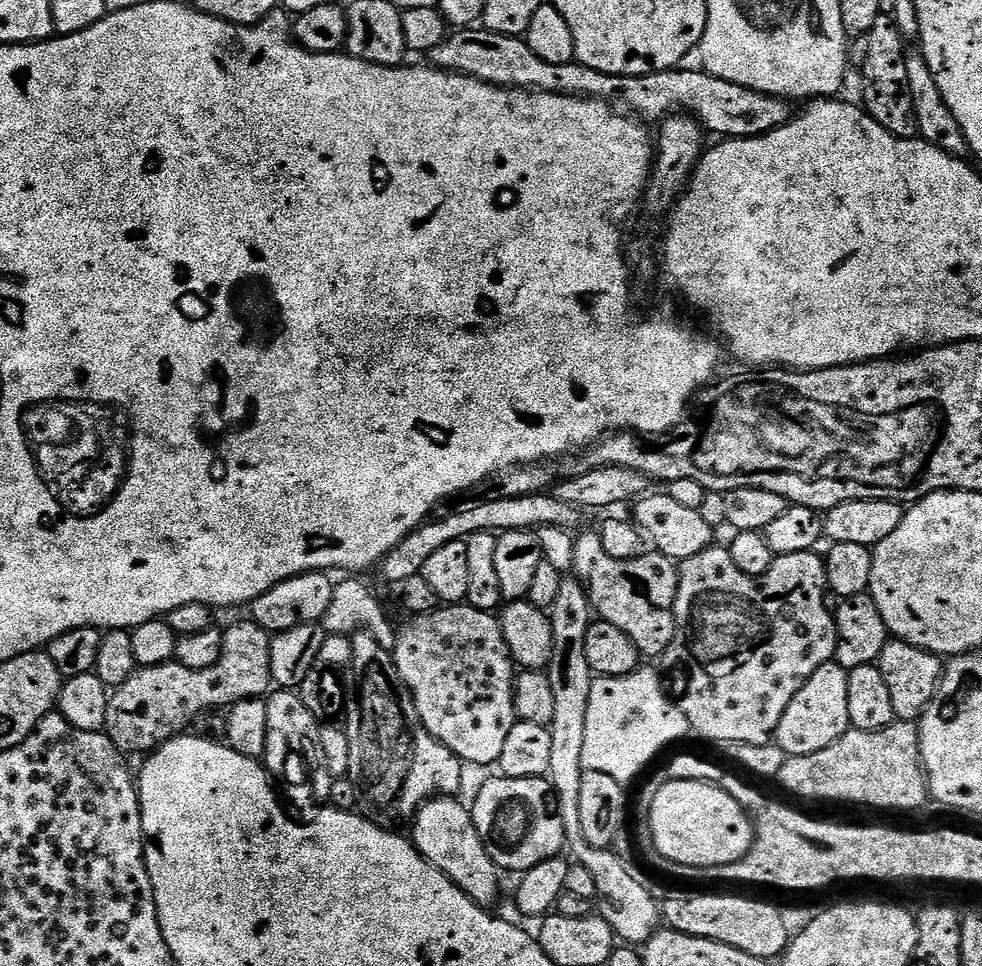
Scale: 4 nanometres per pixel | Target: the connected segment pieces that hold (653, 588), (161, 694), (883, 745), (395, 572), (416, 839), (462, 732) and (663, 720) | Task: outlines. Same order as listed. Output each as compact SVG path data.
M592 530L592 532L584 532L575 537L574 556L573 556L573 569L575 575L578 577L581 584L588 590L588 597L592 600L592 606L595 615L601 620L610 622L614 626L618 626L618 630L622 630L622 634L626 634L630 638L630 642L634 642L634 646L640 651L641 657L648 658L648 656L663 657L664 651L670 646L670 642L676 633L676 595L678 594L678 582L680 581L680 573L678 571L677 561L671 560L669 556L662 555L661 552L653 551L649 554L643 554L638 557L632 557L629 560L622 558L612 558L603 550L602 542L600 541L599 531Z
M244 618L241 624L225 627L223 634L222 654L214 666L206 670L186 670L186 666L173 662L140 668L109 695L104 727L119 752L151 754L167 740L187 733L198 715L227 710L239 700L259 700L269 695L274 684L270 670L272 636L269 632Z
M894 722L877 732L850 730L838 742L826 746L826 750L818 750L818 754L789 756L778 783L804 800L841 800L844 804L865 804L868 808L893 808L896 812L912 812L930 800L928 780L920 761L919 730L912 722Z
M537 494L534 496L523 496L522 498L498 498L498 502L482 502L482 506L474 506L474 510L457 510L441 515L441 520L437 518L429 519L420 525L412 533L409 534L398 544L394 546L394 550L390 550L390 554L386 554L386 558L380 561L378 572L381 572L393 586L399 586L406 582L406 578L414 578L423 573L427 560L438 551L442 550L442 546L447 546L449 542L465 541L468 537L478 534L479 532L495 532L503 534L506 532L526 532L529 530L537 530L542 527L558 527L562 529L572 530L576 523L580 520L581 513L575 508L566 506L562 502L556 500L552 494Z
M438 796L427 800L416 812L416 819L411 821L410 839L415 844L416 849L434 867L442 870L442 874L449 876L475 904L479 904L482 908L491 909L493 907L492 903L500 896L500 876L502 877L502 872L501 869L496 867L495 862L490 858L490 854L486 854L486 846L474 826L471 811L465 805L463 808L458 801L459 799L450 796Z
M465 602L441 606L433 612L412 616L409 621L396 633L394 659L402 682L412 692L420 721L435 740L442 742L442 746L449 748L465 765L499 765L506 737L517 721L514 689L518 675L499 619L493 613L472 608Z
M641 666L625 676L596 676L590 690L590 706L586 710L586 743L582 746L582 766L585 772L610 774L610 778L628 786L667 744L682 739L689 732L679 703L664 693L660 676L654 669Z

